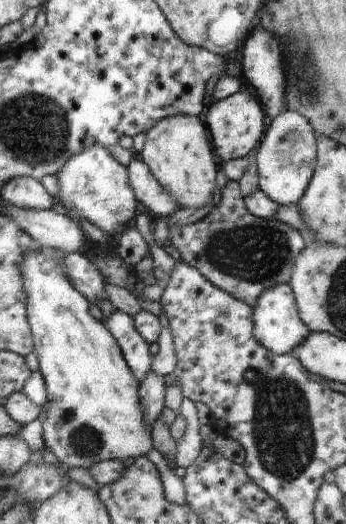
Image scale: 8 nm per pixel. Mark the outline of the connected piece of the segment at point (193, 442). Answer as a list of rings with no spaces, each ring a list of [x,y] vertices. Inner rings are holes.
[[[183,398],[178,412],[185,418],[185,433],[177,441],[175,459],[178,467],[187,469],[197,459],[202,445],[202,438],[199,433],[200,424],[195,408],[195,402]]]

